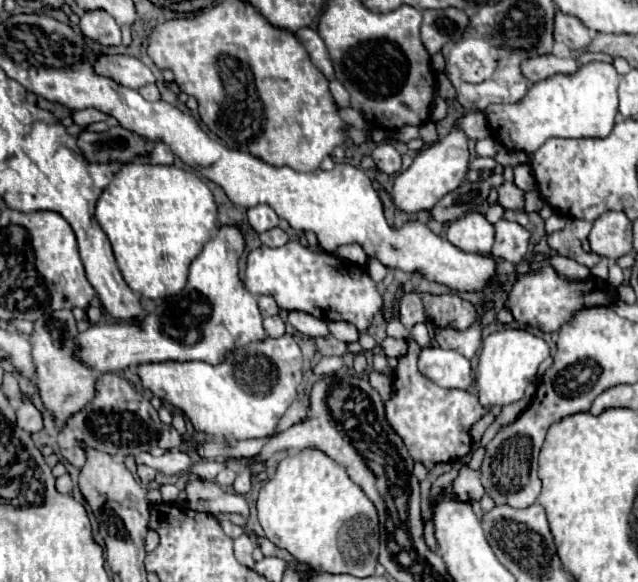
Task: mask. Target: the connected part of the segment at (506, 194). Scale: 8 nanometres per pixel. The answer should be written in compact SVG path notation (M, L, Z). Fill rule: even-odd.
M505 168L503 172L505 184L499 186L499 204L507 210L521 210L525 204L525 192L513 182L513 168Z

